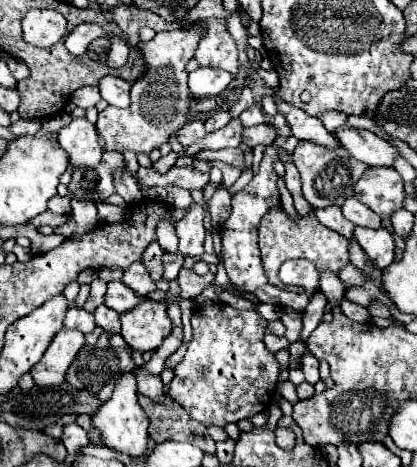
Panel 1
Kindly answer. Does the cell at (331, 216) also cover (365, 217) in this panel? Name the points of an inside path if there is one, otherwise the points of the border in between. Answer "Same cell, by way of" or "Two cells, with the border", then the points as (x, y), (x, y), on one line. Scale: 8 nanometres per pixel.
Two cells, with the border (341, 206), (344, 217), (348, 219), (348, 221), (351, 221), (355, 226)

